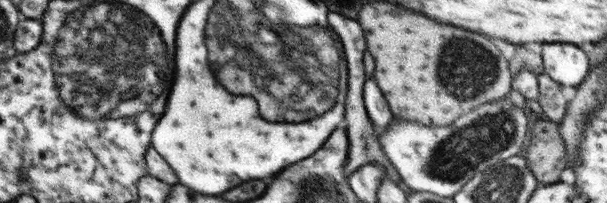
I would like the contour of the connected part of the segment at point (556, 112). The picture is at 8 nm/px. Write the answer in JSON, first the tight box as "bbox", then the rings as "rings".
{"bbox":[538,74,567,125],"rings":[[[547,74],[538,76],[539,99],[543,109],[543,118],[549,119],[559,125],[565,118],[567,101],[561,90],[562,85],[555,82]]]}

